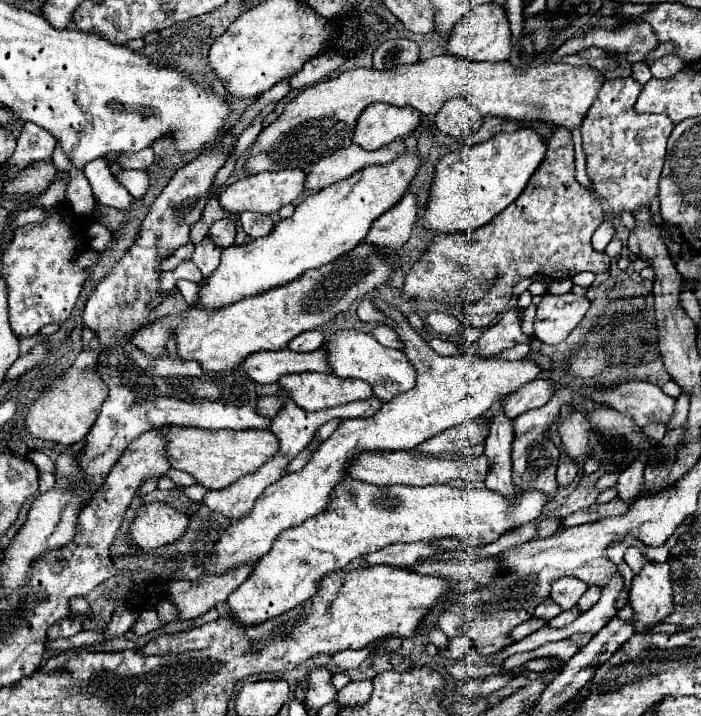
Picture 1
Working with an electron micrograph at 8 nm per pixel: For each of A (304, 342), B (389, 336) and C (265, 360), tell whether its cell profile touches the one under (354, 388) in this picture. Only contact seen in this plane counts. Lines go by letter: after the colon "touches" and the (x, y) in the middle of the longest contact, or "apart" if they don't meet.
A: apart
B: apart
C: touches (302, 372)

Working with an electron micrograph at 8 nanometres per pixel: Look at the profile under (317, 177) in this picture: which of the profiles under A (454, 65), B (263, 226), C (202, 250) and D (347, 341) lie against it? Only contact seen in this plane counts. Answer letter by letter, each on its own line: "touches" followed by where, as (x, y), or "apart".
A: touches (328, 154)
B: apart
C: apart
D: apart

